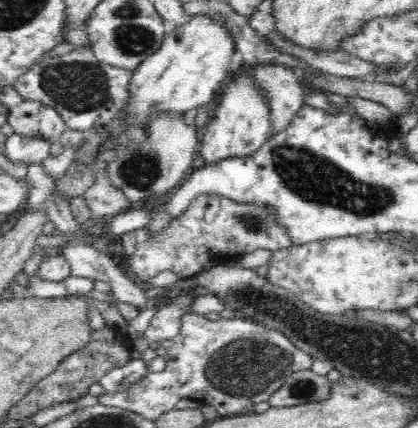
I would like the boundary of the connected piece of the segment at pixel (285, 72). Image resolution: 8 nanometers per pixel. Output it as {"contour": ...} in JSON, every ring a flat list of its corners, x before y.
{"contour":[[268,62,251,67,256,84,266,92,270,106,270,135,290,125,291,119,305,104,307,91,303,79,286,64]]}

